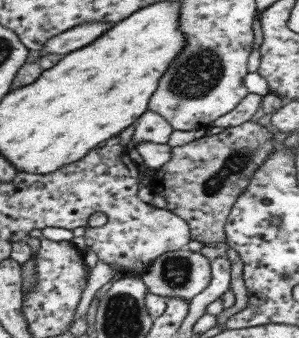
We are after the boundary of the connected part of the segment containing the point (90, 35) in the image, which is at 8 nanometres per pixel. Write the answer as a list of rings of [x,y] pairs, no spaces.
[[[93,21],[92,23],[84,23],[57,35],[55,38],[49,39],[48,43],[40,51],[40,56],[44,57],[47,53],[60,53],[60,55],[68,55],[72,51],[82,49],[90,45],[98,39],[106,30],[109,30],[114,24],[109,21]]]

